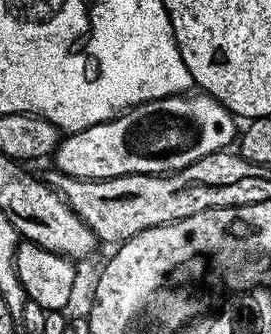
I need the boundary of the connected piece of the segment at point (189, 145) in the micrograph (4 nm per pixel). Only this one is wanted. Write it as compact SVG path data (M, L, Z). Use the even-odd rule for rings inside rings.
M201 91L193 95L152 99L134 105L110 121L101 121L84 131L66 133L59 140L58 148L52 154L53 168L59 173L85 181L103 181L133 173L157 173L159 175L175 173L196 163L196 159L204 159L204 155L223 152L229 146L226 144L230 140L231 142L235 140L234 124L236 124L234 114L226 110L215 97L208 97Z

